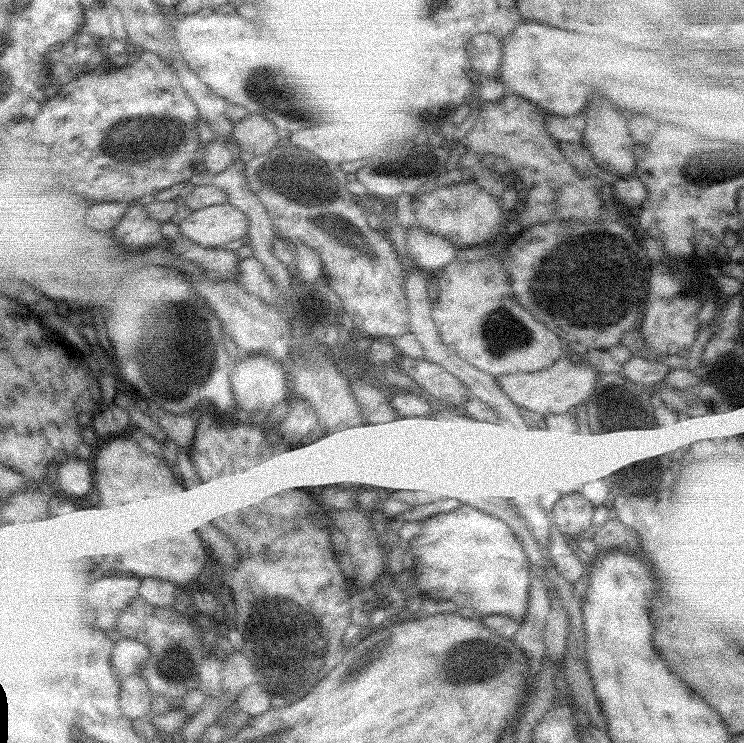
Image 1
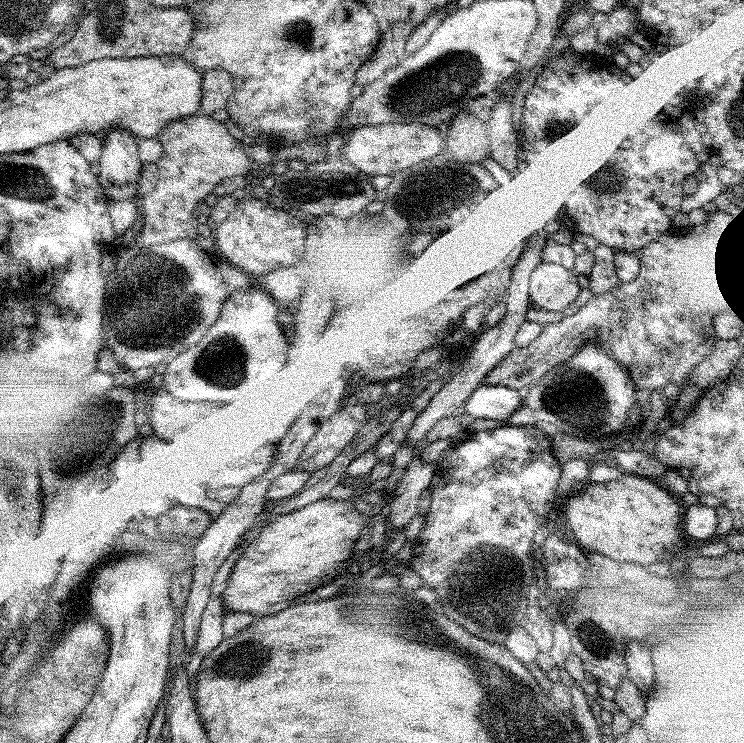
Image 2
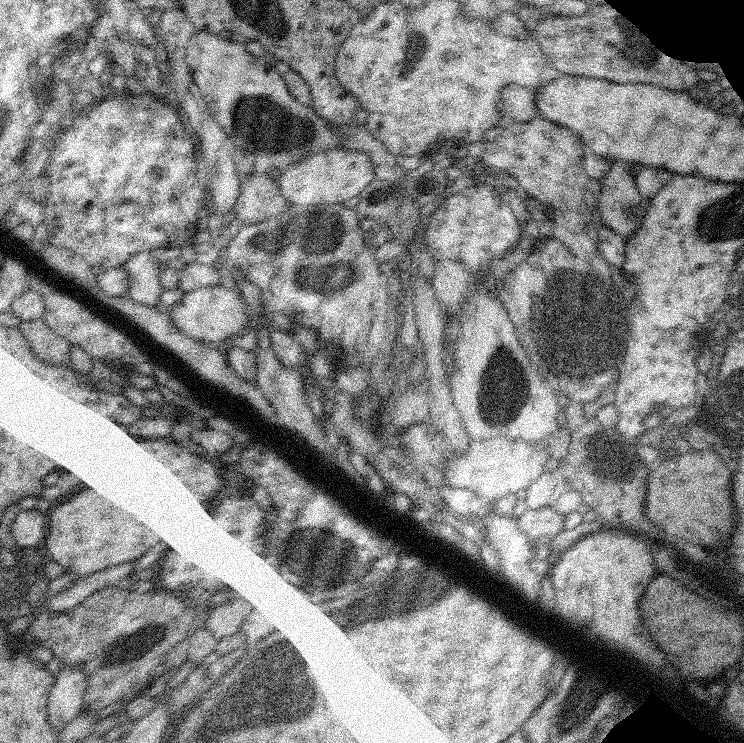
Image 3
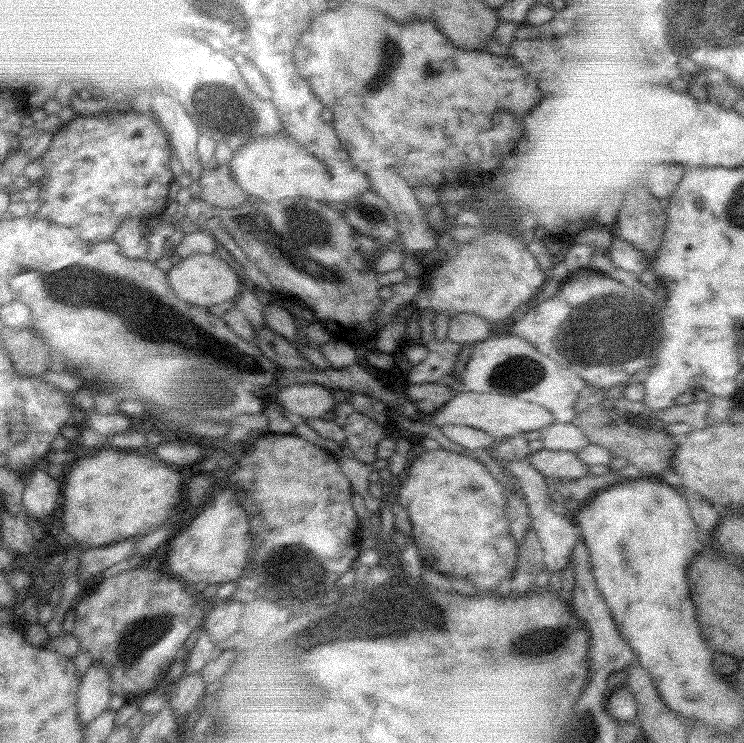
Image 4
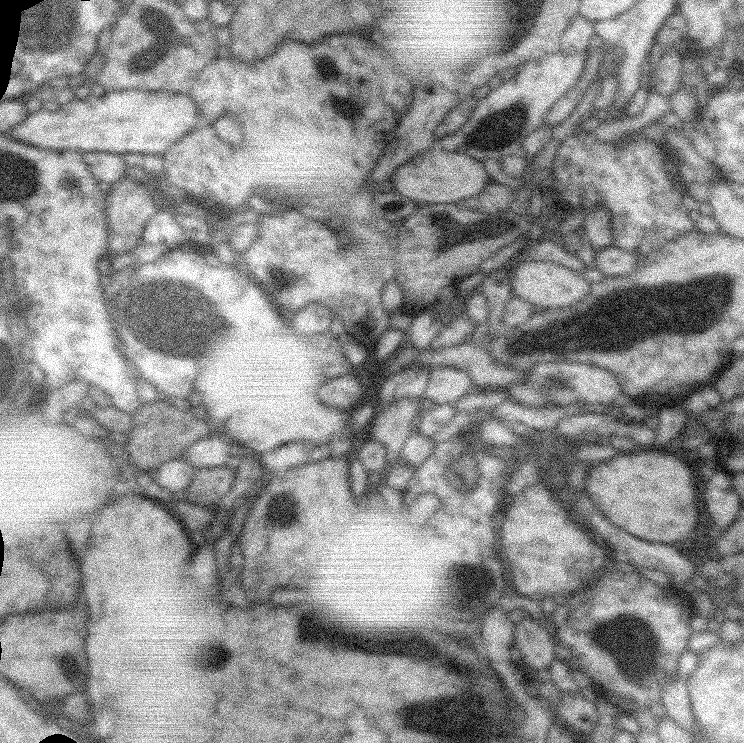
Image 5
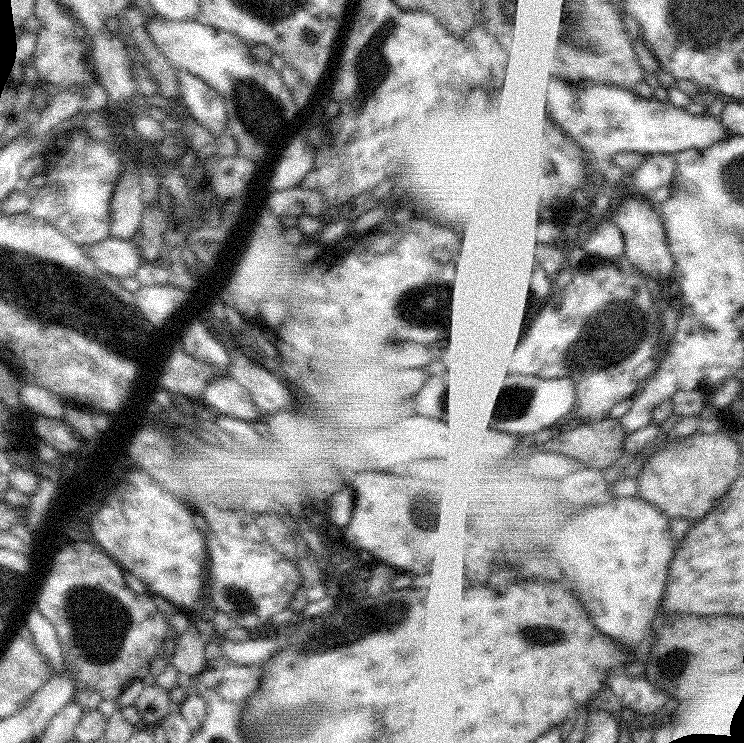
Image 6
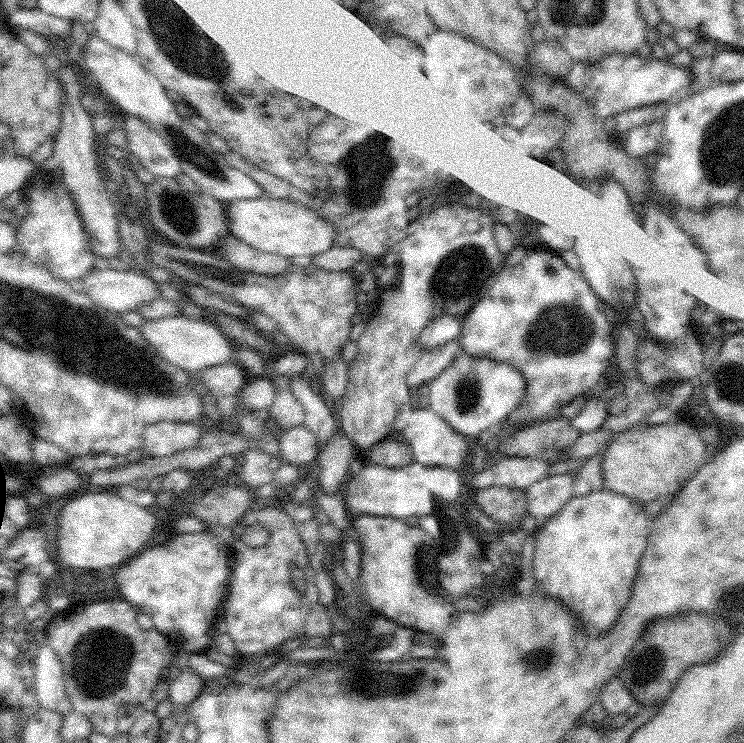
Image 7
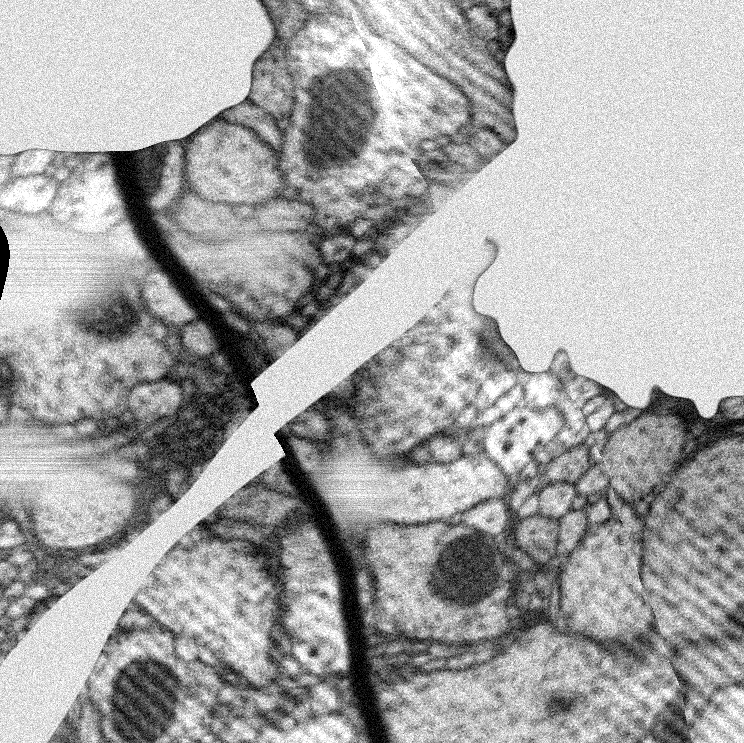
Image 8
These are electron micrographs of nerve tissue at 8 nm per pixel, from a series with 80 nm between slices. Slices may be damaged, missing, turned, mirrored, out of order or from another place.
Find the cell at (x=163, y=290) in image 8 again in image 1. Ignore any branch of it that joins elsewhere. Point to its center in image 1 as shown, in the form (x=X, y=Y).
(x=217, y=225)

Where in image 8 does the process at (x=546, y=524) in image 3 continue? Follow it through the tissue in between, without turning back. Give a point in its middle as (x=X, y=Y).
(x=542, y=538)

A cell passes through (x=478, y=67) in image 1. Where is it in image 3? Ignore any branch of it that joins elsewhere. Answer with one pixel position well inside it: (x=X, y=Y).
(x=518, y=100)

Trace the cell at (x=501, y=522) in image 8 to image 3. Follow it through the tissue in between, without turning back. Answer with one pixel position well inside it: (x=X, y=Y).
(x=462, y=502)

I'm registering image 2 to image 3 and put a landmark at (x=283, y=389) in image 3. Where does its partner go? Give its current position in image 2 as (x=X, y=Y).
(x=497, y=351)

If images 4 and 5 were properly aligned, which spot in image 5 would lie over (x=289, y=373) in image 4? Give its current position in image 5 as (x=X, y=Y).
(x=466, y=353)

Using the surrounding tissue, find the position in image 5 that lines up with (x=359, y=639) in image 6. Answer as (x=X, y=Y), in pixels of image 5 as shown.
(x=345, y=648)

